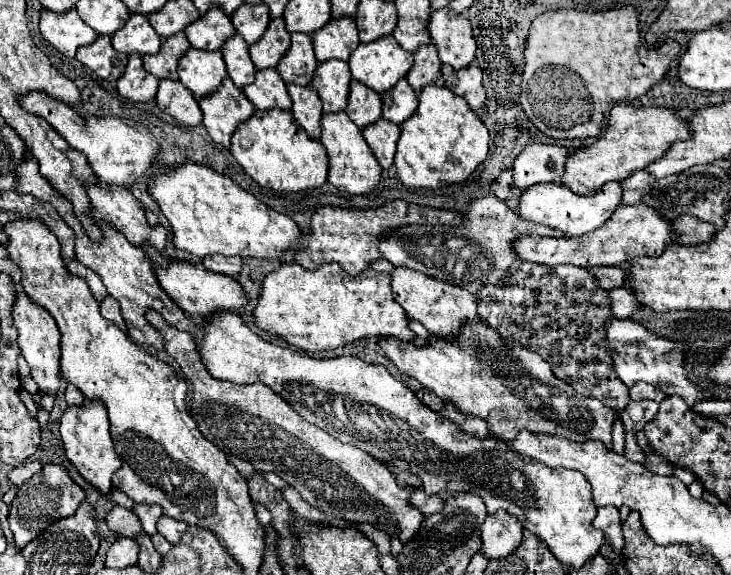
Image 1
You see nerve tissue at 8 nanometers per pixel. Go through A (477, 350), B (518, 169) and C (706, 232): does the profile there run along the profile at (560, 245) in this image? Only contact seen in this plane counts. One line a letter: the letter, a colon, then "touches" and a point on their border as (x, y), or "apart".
A: apart
B: apart
C: touches (672, 231)

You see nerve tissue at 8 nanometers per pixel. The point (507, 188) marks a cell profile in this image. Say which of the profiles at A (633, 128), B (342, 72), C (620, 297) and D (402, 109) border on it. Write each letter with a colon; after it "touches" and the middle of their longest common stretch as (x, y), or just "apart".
A: apart
B: apart
C: apart
D: apart

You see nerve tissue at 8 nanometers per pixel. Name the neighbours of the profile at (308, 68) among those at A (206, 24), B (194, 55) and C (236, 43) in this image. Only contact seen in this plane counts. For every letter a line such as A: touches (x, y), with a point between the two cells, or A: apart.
A: apart
B: apart
C: apart

